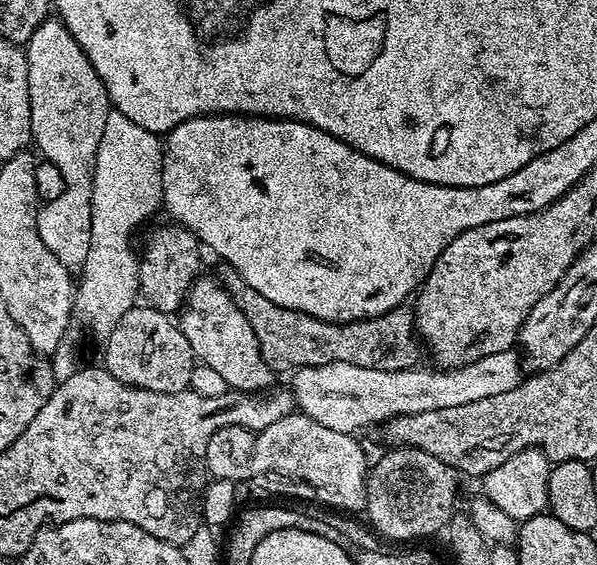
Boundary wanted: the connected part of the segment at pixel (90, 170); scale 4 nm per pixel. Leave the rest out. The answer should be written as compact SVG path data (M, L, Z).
M56 17L45 19L35 33L31 33L27 46L23 51L25 72L29 86L29 108L31 109L32 146L41 150L40 158L46 163L53 163L59 173L63 173L65 188L59 197L48 200L37 212L37 228L43 245L55 257L59 257L59 265L63 265L71 273L79 273L87 261L87 249L91 245L91 197L93 196L93 174L97 168L97 150L103 137L103 125L107 125L107 117L111 110L109 94L87 53L71 37L64 23Z

